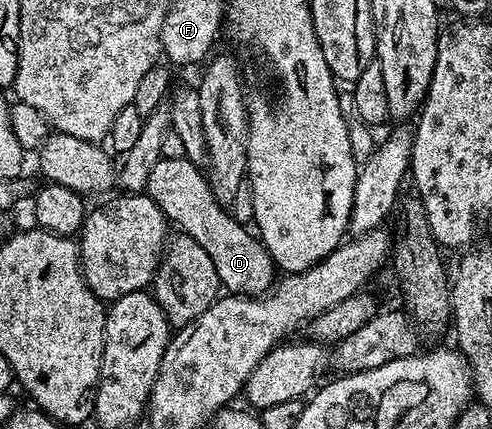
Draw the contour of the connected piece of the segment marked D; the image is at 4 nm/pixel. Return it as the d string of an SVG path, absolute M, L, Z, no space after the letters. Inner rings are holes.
M160 157L157 163L153 163L153 171L149 171L149 179L145 190L147 196L152 197L157 207L163 212L164 217L172 226L175 225L180 234L192 237L201 248L213 259L213 267L217 267L217 279L220 286L228 294L237 297L260 297L267 292L277 280L277 266L269 255L269 251L263 246L262 241L246 224L237 222L219 200L213 195L211 184L207 181L207 174L196 162L188 157L181 159Z

